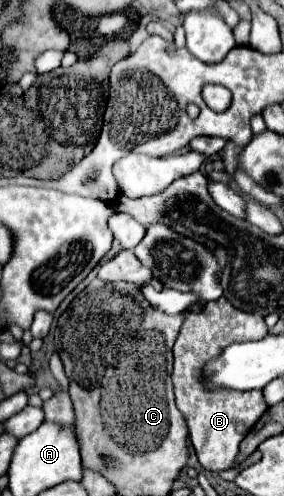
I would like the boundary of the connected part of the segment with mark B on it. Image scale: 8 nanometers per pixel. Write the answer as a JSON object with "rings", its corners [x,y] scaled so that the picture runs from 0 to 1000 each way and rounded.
{"rings":[[[775,599],[768,607],[725,611],[718,627],[669,627],[613,692],[606,768],[620,817],[662,849],[669,889],[697,929],[732,950],[789,950],[824,942],[845,889],[944,825],[944,813],[930,808],[923,788],[718,788],[718,780],[704,780],[704,740],[718,740],[732,724],[754,724],[789,700],[852,688],[901,688],[930,675],[944,675],[944,659],[923,635],[873,635]]]}

